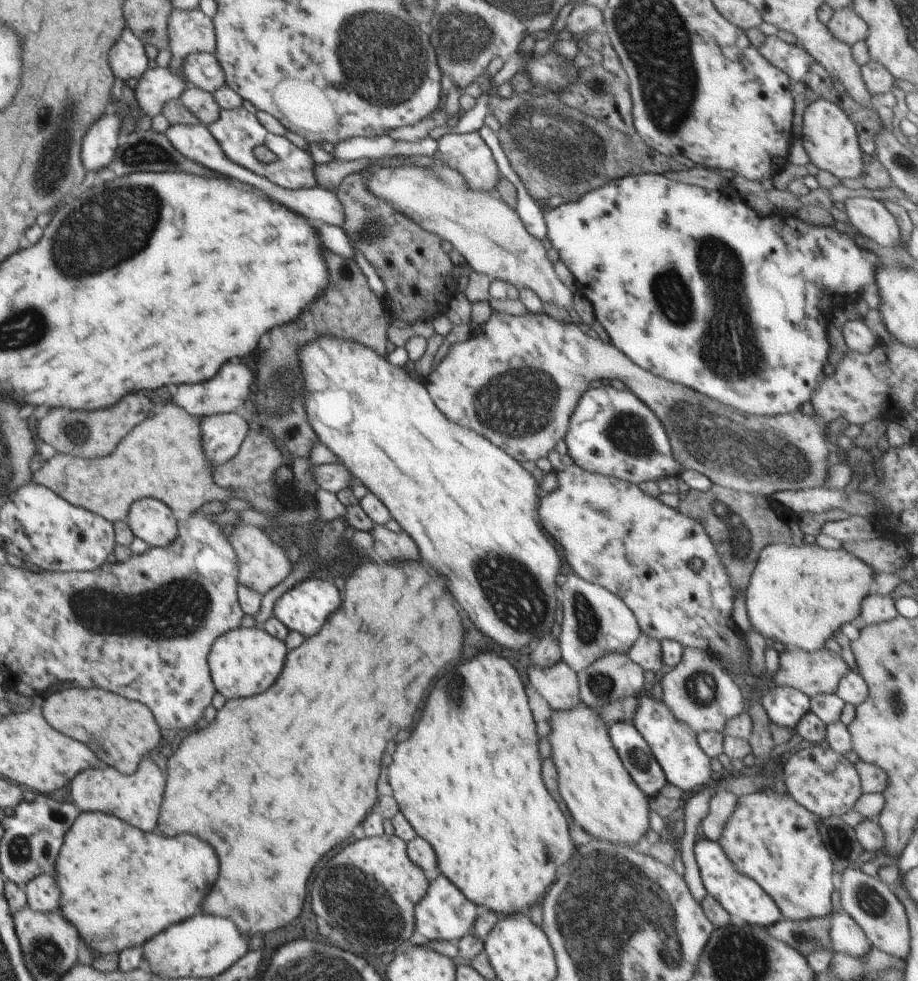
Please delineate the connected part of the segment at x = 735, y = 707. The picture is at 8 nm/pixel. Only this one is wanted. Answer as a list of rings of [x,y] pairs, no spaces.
[[[686,647],[682,660],[665,674],[662,684],[662,700],[674,716],[687,724],[695,733],[714,731],[723,733],[731,718],[746,711],[744,696],[732,675],[721,668],[710,654],[698,647]]]

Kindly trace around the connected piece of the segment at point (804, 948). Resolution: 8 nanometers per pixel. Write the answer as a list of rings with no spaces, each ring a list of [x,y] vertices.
[[[833,908],[822,918],[801,921],[782,917],[776,924],[765,929],[771,938],[787,944],[807,958],[816,950],[833,950],[830,927],[832,919],[836,918],[832,912],[837,913],[838,911],[839,908]]]

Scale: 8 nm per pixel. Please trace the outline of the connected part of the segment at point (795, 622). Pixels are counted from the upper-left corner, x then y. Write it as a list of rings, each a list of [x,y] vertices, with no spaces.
[[[778,543],[765,547],[745,590],[746,610],[751,626],[764,638],[792,644],[812,652],[824,648],[828,638],[840,630],[845,622],[852,622],[861,614],[863,600],[870,595],[875,572],[856,555],[844,549],[823,549],[817,544],[800,546]]]

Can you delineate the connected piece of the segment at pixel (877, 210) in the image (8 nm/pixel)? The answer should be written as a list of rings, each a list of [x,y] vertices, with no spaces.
[[[856,197],[846,200],[845,206],[845,213],[854,230],[884,248],[900,246],[902,230],[896,218],[882,202],[876,199]]]

